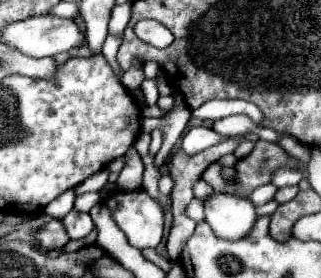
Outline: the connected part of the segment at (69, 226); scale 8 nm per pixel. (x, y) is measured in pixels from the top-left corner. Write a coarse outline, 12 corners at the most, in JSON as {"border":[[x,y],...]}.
{"border":[[71,209],[61,221],[69,239],[93,229],[89,213]]}

